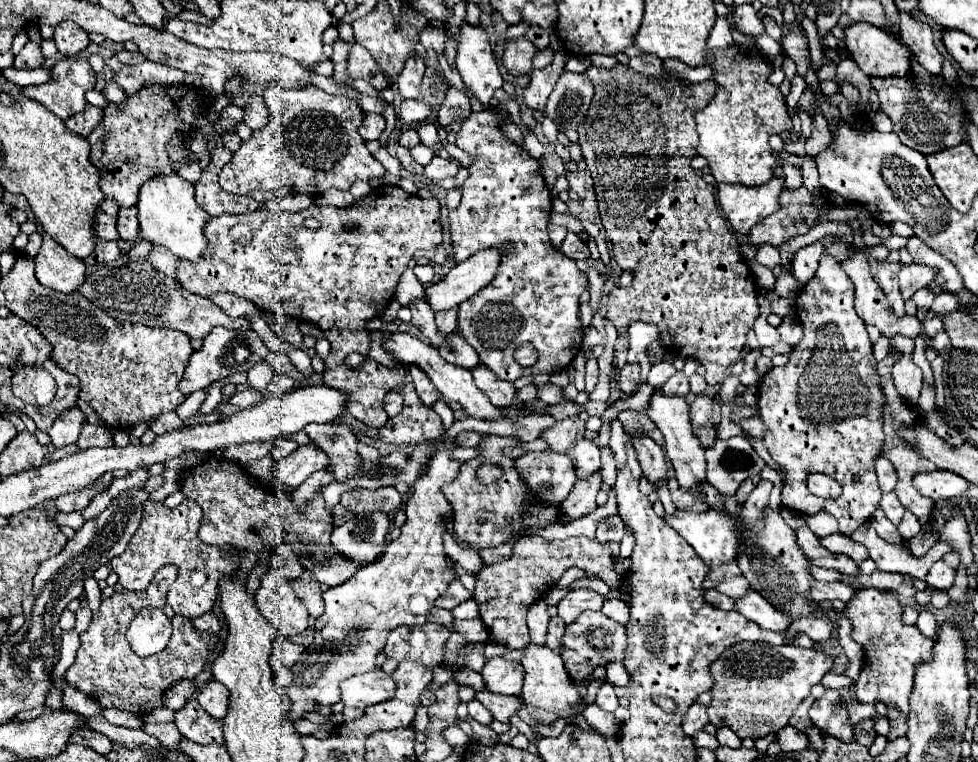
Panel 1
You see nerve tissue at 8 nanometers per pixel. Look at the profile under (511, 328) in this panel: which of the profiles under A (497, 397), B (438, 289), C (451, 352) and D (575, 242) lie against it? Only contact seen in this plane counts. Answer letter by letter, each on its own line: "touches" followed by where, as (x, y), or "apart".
A: touches (490, 369)
B: touches (489, 283)
C: touches (470, 345)
D: touches (566, 255)

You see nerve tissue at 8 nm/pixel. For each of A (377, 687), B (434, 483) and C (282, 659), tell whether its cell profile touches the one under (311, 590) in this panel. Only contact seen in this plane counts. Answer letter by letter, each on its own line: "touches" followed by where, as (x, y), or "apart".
A: apart
B: touches (323, 606)
C: apart

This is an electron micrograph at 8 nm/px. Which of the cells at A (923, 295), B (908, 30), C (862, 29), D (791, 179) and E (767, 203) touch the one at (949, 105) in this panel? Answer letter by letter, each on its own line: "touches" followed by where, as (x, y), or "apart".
A: apart
B: touches (923, 67)
C: touches (896, 74)
D: apart
E: apart

